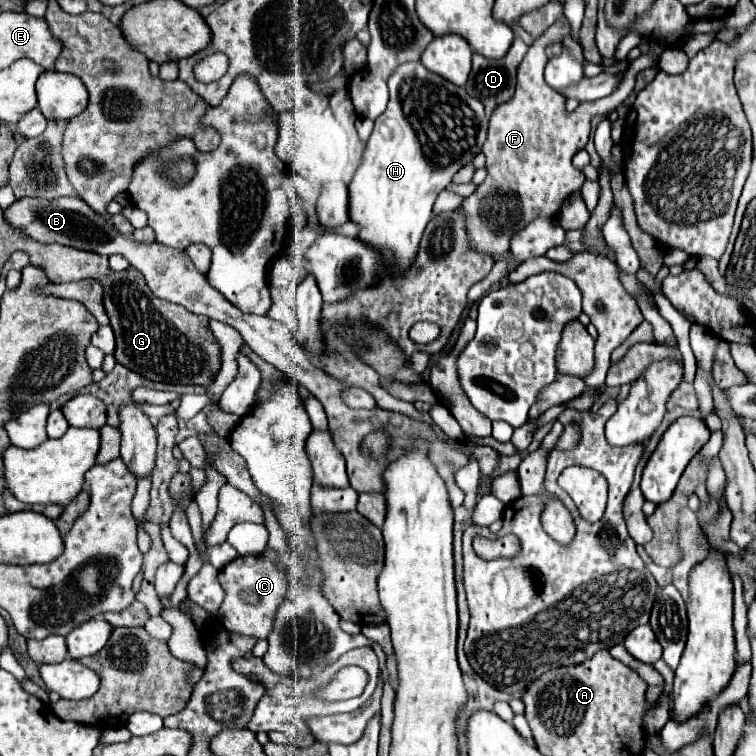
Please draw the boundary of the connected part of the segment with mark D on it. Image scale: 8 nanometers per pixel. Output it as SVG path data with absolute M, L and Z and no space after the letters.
M515 37L509 53L503 59L487 59L479 53L473 55L473 69L465 89L467 93L471 93L471 97L479 99L485 105L487 117L497 105L513 97L517 67L523 61L527 49L529 47L519 37Z

